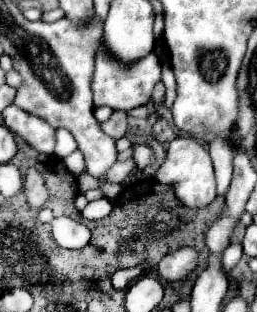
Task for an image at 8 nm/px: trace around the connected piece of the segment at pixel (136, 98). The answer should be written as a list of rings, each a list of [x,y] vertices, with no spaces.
[[[99,48],[97,62],[95,62],[95,76],[91,82],[93,104],[129,112],[133,108],[139,108],[139,106],[145,106],[147,102],[151,102],[153,90],[159,82],[161,82],[161,62],[153,52],[133,66],[121,66],[119,62],[113,62],[111,58],[107,58],[105,52]]]

